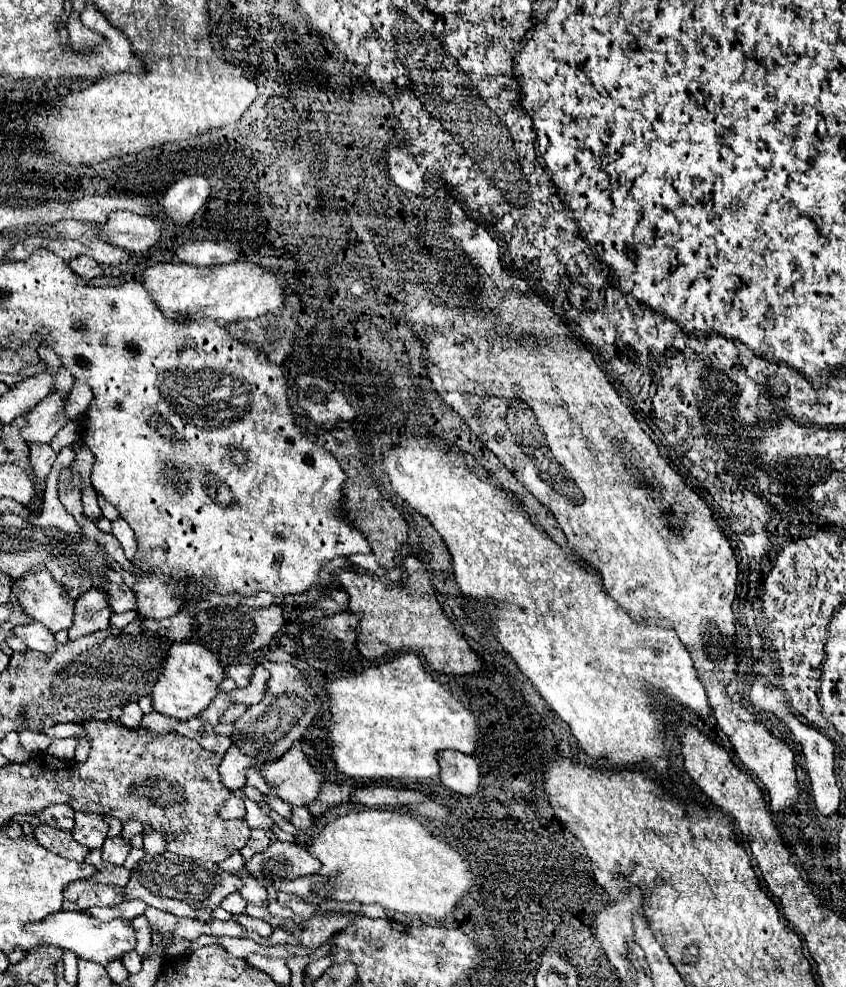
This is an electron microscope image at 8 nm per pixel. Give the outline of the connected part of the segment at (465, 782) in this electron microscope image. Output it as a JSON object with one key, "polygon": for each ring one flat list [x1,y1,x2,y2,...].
{"polygon":[[441,750,439,752,439,778,441,782,463,796,473,796,481,788,481,772,473,756,457,752,457,750]]}

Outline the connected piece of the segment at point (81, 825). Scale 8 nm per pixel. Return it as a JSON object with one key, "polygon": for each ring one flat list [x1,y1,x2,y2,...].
{"polygon":[[75,812,75,826,71,830,73,838,87,848,101,848,107,838,107,824,99,814]]}

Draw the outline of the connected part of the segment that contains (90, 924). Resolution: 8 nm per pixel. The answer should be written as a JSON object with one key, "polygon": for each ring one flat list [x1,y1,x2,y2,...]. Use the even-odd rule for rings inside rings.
{"polygon":[[55,912,39,922,31,922,27,924,27,932,37,936,39,946,47,948,47,946,57,946,57,948,65,948,77,954,77,958,85,958,85,960,93,960,99,964,107,964,113,958,121,958,125,952,135,948,135,930,133,926,129,926,127,920,111,920,111,922,101,922,95,920,93,916,81,914,81,912]]}

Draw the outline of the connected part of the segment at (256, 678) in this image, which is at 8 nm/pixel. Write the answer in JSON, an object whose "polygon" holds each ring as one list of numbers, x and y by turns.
{"polygon":[[257,664,255,670,253,670,253,676,251,676,249,686,235,688,235,690,229,692,231,704,251,706,251,704,259,702,263,698,263,692,265,692,265,682,267,682,267,670,261,664]]}

